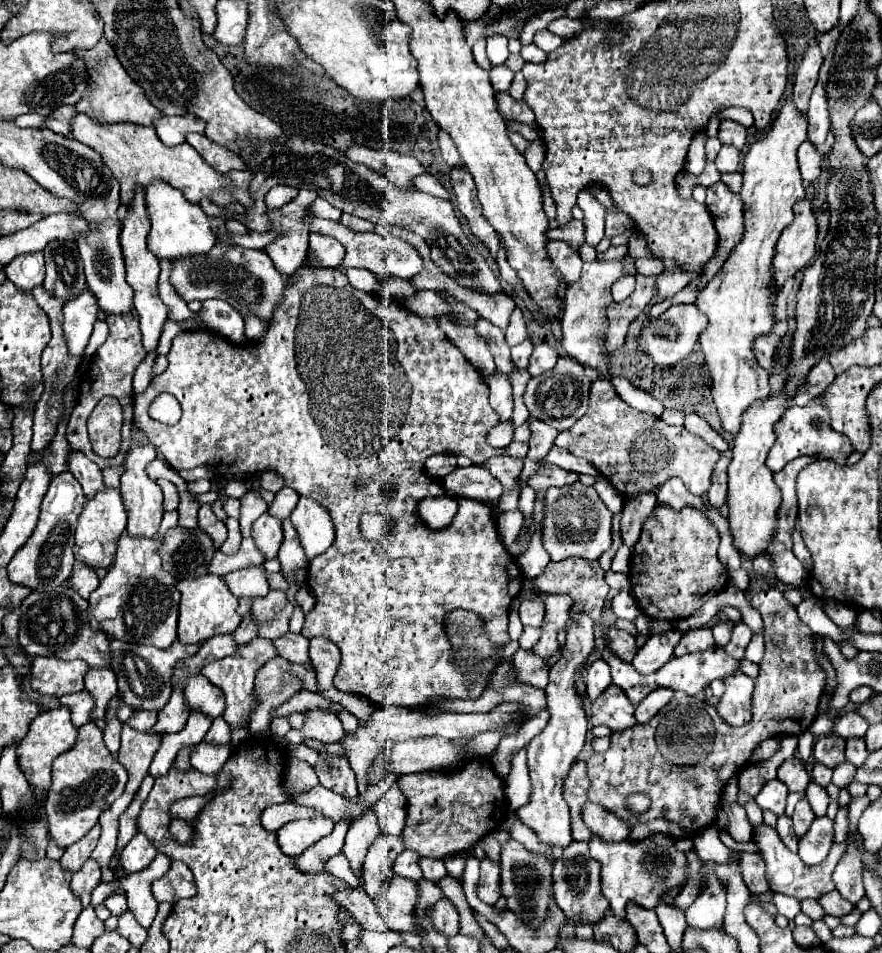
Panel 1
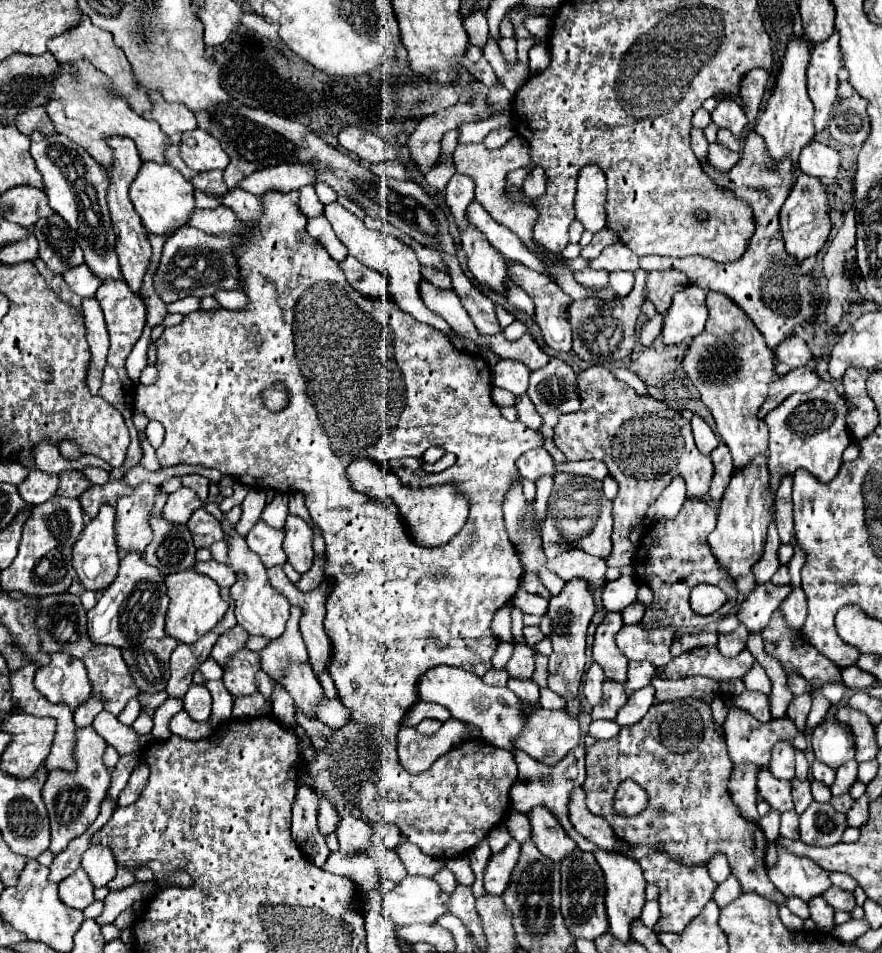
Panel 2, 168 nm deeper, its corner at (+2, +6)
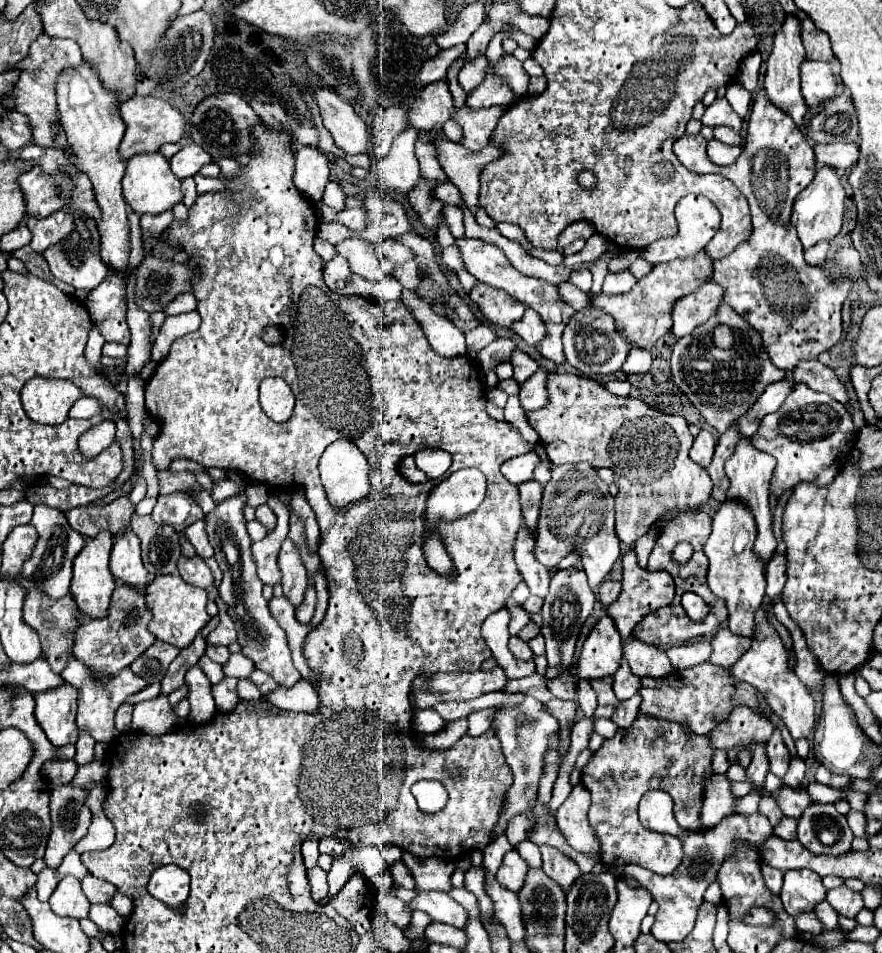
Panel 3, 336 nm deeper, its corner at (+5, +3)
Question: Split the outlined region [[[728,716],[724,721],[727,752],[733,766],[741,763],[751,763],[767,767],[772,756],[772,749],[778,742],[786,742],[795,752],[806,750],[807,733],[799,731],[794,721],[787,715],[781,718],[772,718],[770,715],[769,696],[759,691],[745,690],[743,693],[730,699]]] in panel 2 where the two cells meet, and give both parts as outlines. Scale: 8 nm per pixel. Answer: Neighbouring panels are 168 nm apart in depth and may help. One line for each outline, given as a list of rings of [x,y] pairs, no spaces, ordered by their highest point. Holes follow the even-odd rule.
[[[745,690],[732,697],[729,702],[737,708],[750,712],[751,716],[756,717],[758,721],[768,722],[772,719],[769,696],[759,691]]]
[[[729,704],[728,716],[724,721],[724,732],[726,738],[727,752],[733,766],[741,763],[751,763],[762,767],[767,767],[772,756],[772,749],[778,742],[786,742],[791,745],[795,752],[806,750],[808,741],[807,733],[799,731],[794,721],[787,715],[781,718],[772,718],[768,722],[761,722],[756,717],[751,716],[750,712],[737,708]]]

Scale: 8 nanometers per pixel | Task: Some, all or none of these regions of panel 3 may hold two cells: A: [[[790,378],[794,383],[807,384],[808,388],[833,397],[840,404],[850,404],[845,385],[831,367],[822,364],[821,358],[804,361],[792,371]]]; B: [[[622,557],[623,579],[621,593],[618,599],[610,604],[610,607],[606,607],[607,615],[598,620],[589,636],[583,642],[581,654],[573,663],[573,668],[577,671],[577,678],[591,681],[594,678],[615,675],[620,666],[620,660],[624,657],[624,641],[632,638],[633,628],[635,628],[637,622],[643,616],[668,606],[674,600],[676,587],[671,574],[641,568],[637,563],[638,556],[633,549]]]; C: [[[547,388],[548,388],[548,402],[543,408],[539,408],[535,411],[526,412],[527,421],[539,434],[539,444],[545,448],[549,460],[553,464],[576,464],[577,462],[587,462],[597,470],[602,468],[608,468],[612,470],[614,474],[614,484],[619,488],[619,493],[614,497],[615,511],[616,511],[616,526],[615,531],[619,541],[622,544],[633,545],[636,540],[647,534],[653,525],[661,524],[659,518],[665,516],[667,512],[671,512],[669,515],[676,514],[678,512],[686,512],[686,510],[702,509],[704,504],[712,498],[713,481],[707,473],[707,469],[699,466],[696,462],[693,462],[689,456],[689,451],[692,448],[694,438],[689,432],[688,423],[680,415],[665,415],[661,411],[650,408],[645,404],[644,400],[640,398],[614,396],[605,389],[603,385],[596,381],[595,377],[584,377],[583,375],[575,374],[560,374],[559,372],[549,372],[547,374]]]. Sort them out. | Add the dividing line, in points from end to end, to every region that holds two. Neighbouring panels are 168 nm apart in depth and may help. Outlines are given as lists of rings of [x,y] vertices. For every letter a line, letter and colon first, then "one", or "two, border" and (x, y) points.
A: one
B: two, border (607, 615), (612, 619), (623, 641)
C: one

